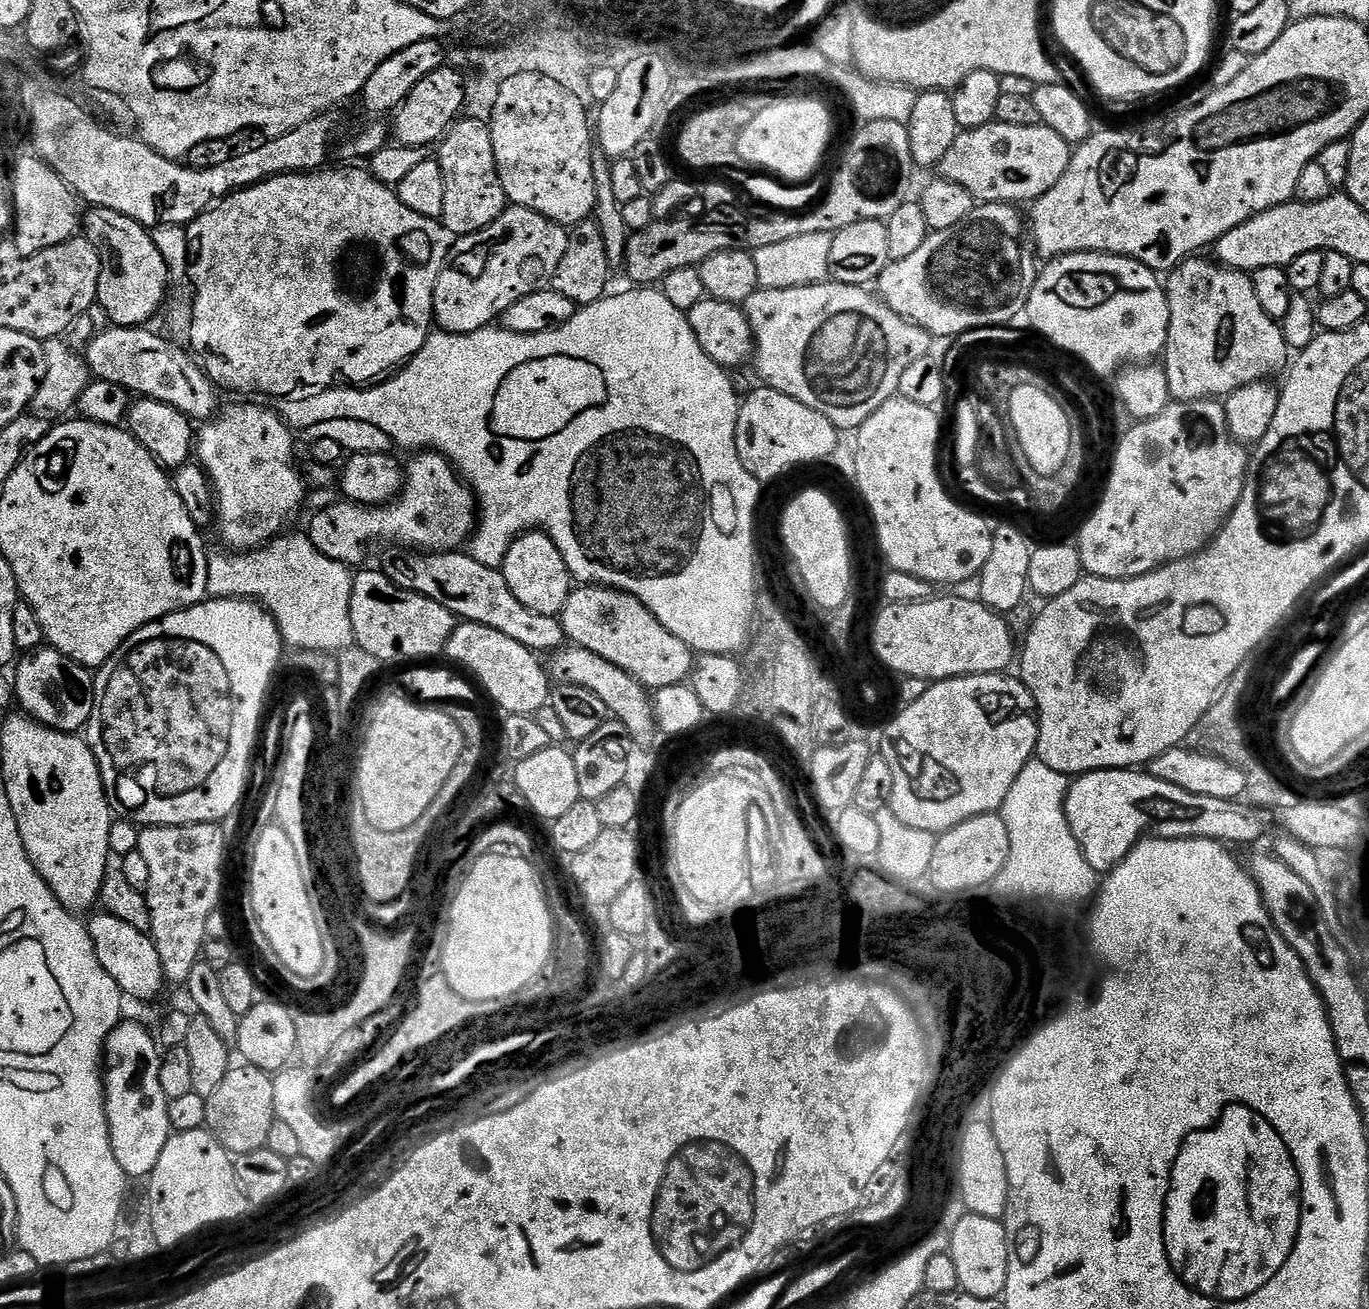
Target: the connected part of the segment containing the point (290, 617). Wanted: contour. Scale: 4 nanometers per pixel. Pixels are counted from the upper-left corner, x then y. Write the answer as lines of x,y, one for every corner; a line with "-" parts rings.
281,534
255,550
240,550
235,554
228,550
219,551
213,551
208,558
206,582
209,597
222,600
239,598
249,602
259,601
268,615
276,619
276,626
280,629
280,639
293,649
339,654
344,649
353,647
354,637
350,618
353,573
349,565
334,558
326,558
326,554
317,550
308,535
288,537
288,534

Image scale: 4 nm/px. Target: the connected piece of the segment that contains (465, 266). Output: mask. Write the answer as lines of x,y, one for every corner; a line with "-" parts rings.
508,206
494,223
481,232
459,237
444,260
444,269
438,274
432,303
435,327
441,332
476,332
499,321
507,308
518,302
518,298
545,291
552,283
554,270
558,270
558,262
562,262
562,254
566,254
568,233
565,225
556,224
534,210

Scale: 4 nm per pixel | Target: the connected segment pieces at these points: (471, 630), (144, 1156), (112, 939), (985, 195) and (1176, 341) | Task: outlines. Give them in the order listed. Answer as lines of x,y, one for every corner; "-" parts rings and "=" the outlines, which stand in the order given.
467,622
457,623
456,629
452,631
448,639
446,656
457,660
488,691
489,698
501,708
501,713
509,716
514,714
535,716
538,710
542,710
542,706
546,706
550,702
553,685
550,683
547,667
542,663
541,657
526,646
522,646
522,642
514,642
514,638
506,638
506,634
502,634
490,626
=
122,1022
108,1036
104,1046
103,1059
106,1061
106,1075
104,1076
104,1109
108,1115
108,1129
110,1142
114,1150
114,1158
118,1158
118,1166
122,1166
125,1177
151,1176
154,1166
158,1166
158,1158
166,1146
166,1142
174,1135
170,1126
170,1114
166,1094
162,1094
162,1082
158,1082
158,1044
140,1024
=
105,910
98,911
93,920
87,921
88,933
94,942
94,950
98,954
98,962
102,962
102,970
118,982
125,997
136,1000
156,1000
160,991
166,988
162,958
158,958
156,944
151,935
142,930
136,930
130,923
=
992,121
986,126
965,129
950,146
942,161
943,175
970,191
979,203
1029,203
1048,193
1062,178
1072,160
1072,146
1068,140
1050,127
1039,123
1034,126
1011,126
=
1200,258
1183,260
1166,276
1170,326
1168,344
1162,353
1162,367
1168,379
1172,400
1176,402
1227,398
1242,386
1258,384
1272,378
1290,360
1290,349
1284,341
1284,329
1277,321
1269,318
1266,310
1262,310
1258,294
1254,294
1251,275
1239,272
1236,268
1226,268
1211,259
1196,259

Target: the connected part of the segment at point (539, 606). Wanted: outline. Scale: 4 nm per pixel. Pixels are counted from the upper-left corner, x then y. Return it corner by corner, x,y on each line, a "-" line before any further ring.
529,530
516,537
506,554
502,571
506,586
514,590
514,598
518,598
526,610
534,610
538,614
559,617
574,587
572,575
558,546
554,546
549,536
539,530

